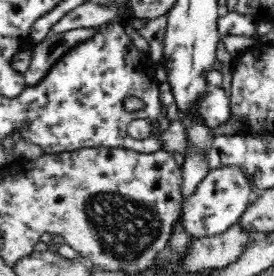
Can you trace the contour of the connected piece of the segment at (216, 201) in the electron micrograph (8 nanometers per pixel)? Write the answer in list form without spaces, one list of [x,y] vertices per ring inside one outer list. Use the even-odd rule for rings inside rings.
[[[224,166],[209,172],[208,177],[196,188],[196,192],[181,202],[184,203],[181,206],[184,212],[181,212],[179,218],[185,232],[197,239],[226,233],[232,224],[239,222],[242,213],[258,194],[254,182],[255,178],[247,175],[245,168],[239,166]]]

